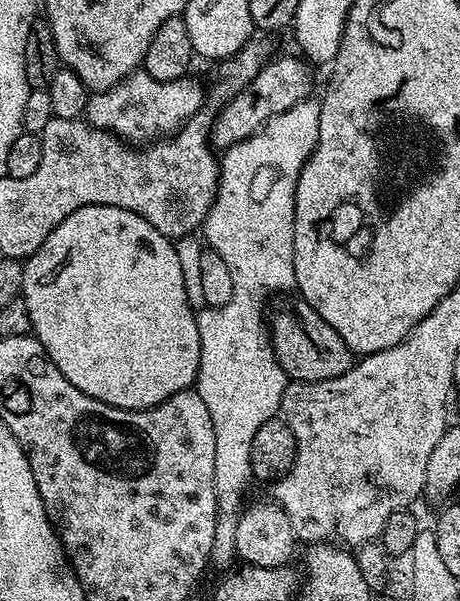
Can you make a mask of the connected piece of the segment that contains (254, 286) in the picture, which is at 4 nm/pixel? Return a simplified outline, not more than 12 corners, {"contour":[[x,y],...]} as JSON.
{"contour":[[305,99],[225,148],[206,215],[228,305],[197,312],[216,429],[215,568],[236,559],[252,437],[288,380],[266,298],[295,290]]}

